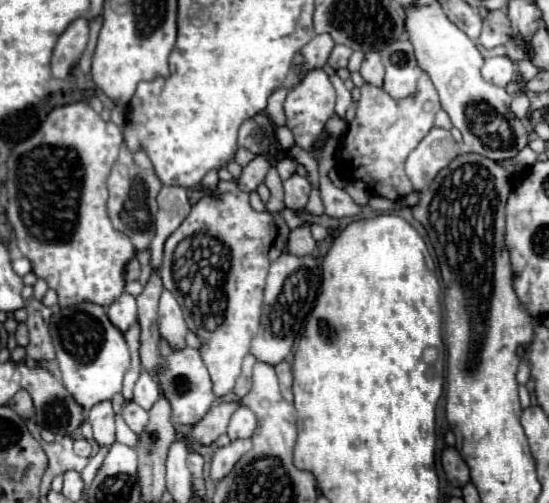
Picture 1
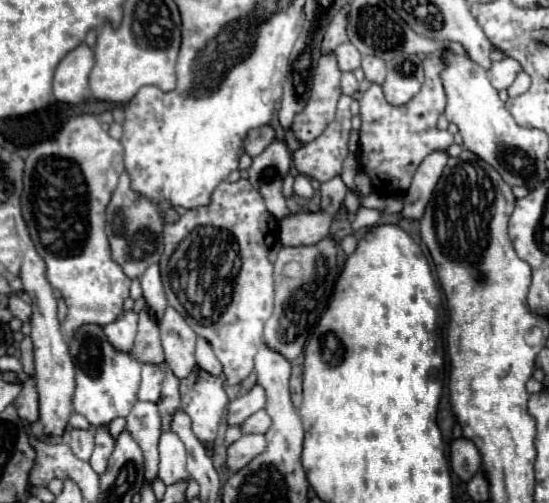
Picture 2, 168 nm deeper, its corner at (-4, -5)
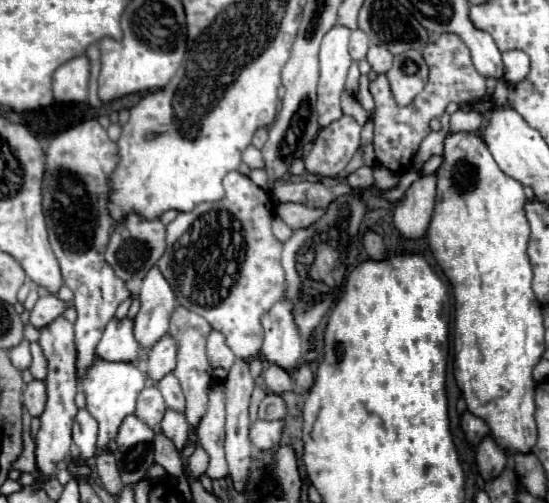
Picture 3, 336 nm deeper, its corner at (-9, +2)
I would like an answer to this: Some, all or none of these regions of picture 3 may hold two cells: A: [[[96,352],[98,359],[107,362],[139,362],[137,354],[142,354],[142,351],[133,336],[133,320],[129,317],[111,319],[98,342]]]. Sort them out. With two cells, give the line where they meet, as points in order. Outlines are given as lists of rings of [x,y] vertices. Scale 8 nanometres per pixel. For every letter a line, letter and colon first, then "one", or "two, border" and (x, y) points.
A: one

